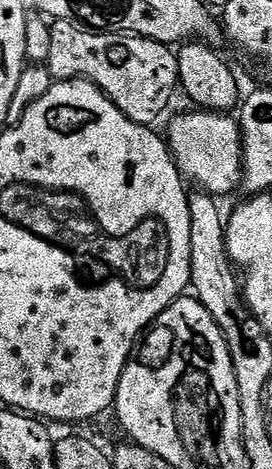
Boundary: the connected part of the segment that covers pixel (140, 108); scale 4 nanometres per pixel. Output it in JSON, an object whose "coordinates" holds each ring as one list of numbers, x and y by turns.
{"coordinates":[[63,20,53,21,51,31,51,55,47,62,50,75,57,81,72,81,84,79,90,81,108,95,135,123,156,126,156,121,165,113,173,92,178,92,179,78,177,76,177,54,168,45,160,45,146,37,138,37,132,33,99,33,82,27,80,24]]}

